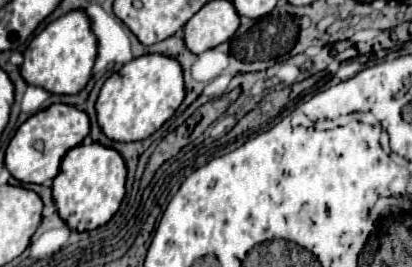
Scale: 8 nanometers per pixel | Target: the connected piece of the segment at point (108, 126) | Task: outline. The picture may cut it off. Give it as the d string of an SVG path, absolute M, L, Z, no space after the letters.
M143 55L125 63L125 67L103 83L95 101L97 123L111 141L141 141L153 135L175 113L183 99L185 87L179 63L165 55Z

